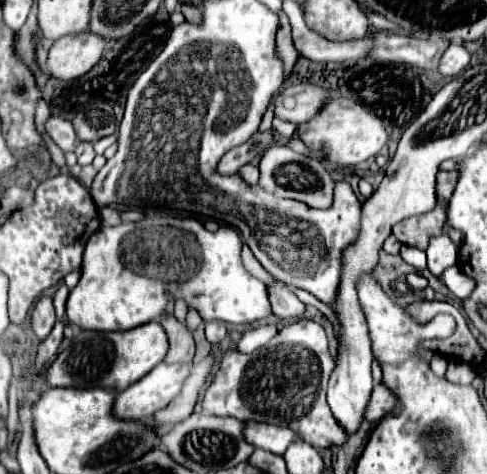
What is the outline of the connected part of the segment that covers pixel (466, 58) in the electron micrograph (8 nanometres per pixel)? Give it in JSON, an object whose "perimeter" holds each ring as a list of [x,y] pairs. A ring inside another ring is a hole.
{"perimeter":[[[450,44],[440,60],[440,74],[442,76],[456,76],[458,72],[466,70],[470,64],[470,52],[464,48],[464,44]]]}

